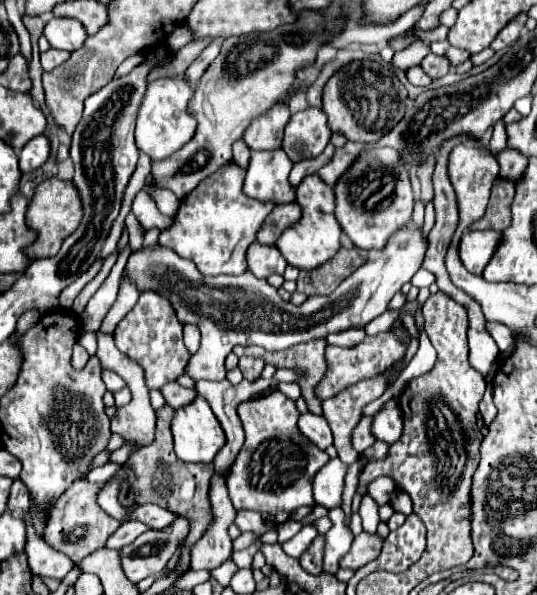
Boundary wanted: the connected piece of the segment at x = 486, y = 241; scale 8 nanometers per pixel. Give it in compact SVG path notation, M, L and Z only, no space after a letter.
M472 230L460 240L460 260L472 274L482 274L494 250L502 244L502 232L496 230Z

